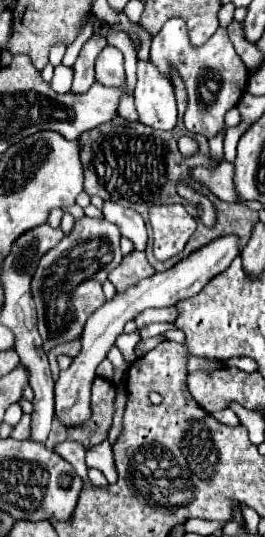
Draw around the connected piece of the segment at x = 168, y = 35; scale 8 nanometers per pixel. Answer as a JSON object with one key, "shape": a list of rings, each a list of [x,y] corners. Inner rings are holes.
{"shape":[[[171,18],[155,36],[151,44],[151,60],[169,74],[169,66],[175,64],[189,94],[189,106],[185,112],[185,126],[191,132],[205,134],[207,138],[215,136],[225,128],[223,116],[233,108],[245,92],[249,70],[243,66],[241,58],[235,54],[231,40],[225,28],[219,28],[203,46],[193,46],[189,40],[187,26],[181,18]]]}

